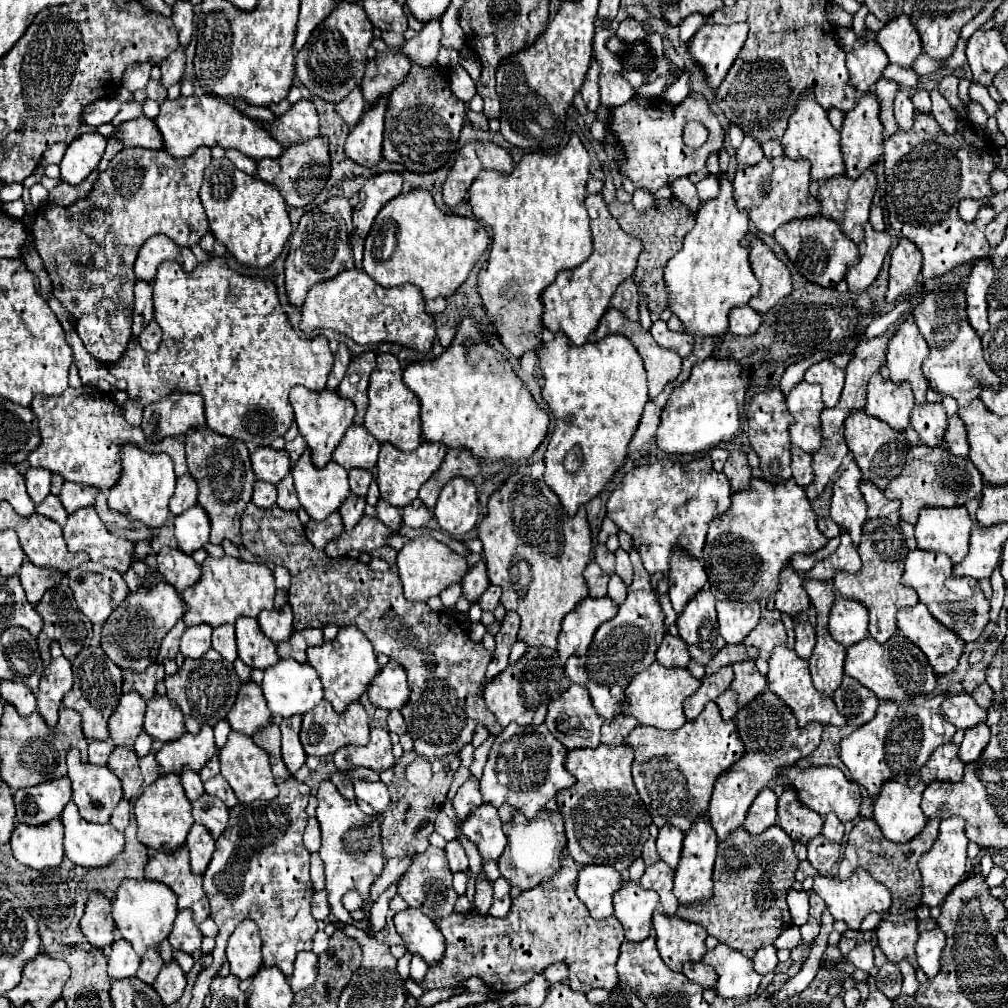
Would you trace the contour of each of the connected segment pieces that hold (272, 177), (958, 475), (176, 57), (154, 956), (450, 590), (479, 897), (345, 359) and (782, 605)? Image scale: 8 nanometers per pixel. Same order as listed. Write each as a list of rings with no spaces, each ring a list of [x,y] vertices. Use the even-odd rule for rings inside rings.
[[[324,135],[290,145],[278,159],[266,157],[258,161],[258,177],[266,183],[276,185],[290,207],[306,207],[324,189],[328,175],[330,175],[330,153],[328,153],[328,137]]]
[[[946,453],[946,457],[930,457],[926,459],[922,457],[912,457],[902,473],[890,481],[890,485],[884,489],[886,497],[890,499],[900,499],[902,507],[900,507],[900,519],[908,521],[908,523],[916,523],[918,519],[918,511],[926,505],[932,507],[956,507],[956,505],[964,505],[966,501],[982,495],[984,489],[984,481],[982,475],[978,473],[978,469],[974,469],[974,463],[968,457],[956,457]],[[950,465],[950,467],[948,467]],[[948,469],[952,469],[952,481],[948,481]]]
[[[178,47],[174,53],[170,53],[160,63],[160,69],[162,69],[162,83],[166,87],[170,87],[176,81],[180,81],[182,79],[182,73],[184,73],[184,49]]]
[[[148,949],[140,961],[140,967],[138,967],[138,979],[142,979],[144,983],[152,985],[154,983],[154,977],[158,975],[158,969],[164,965],[160,953],[156,949]]]
[[[460,583],[446,587],[446,591],[442,591],[442,593],[440,593],[440,599],[442,599],[444,609],[452,609],[452,607],[456,605],[456,601],[458,601],[458,597],[460,597],[460,595],[462,595],[462,591],[460,591]]]
[[[482,881],[476,883],[476,893],[474,893],[474,909],[480,915],[488,915],[492,905],[492,889],[490,889],[490,881]]]
[[[340,343],[340,345],[338,345],[338,351],[336,351],[336,355],[334,355],[332,371],[330,371],[330,375],[328,375],[328,383],[326,383],[328,389],[336,389],[336,387],[338,387],[338,383],[342,381],[346,369],[348,369],[350,359],[352,359],[352,353],[348,351],[348,347],[346,347],[344,343]]]
[[[784,567],[778,577],[778,589],[768,599],[768,609],[778,609],[788,615],[796,615],[810,607],[810,597],[802,589],[802,579],[792,567]]]

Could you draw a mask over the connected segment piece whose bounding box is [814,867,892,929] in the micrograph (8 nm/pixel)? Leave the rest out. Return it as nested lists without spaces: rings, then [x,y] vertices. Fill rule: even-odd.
[[[860,867],[848,879],[838,879],[834,875],[816,875],[814,891],[826,901],[832,917],[846,921],[850,929],[860,929],[860,923],[868,913],[886,911],[892,903],[892,897],[890,897],[890,891],[886,889],[886,885],[874,881],[874,877],[870,877],[870,873]]]

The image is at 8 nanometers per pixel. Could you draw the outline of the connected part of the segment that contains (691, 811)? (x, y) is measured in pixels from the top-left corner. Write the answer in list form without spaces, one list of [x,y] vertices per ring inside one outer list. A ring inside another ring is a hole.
[[[714,701],[678,731],[640,725],[632,729],[624,743],[634,749],[632,777],[652,821],[658,827],[674,825],[680,831],[690,829],[692,821],[700,813],[706,813],[716,777],[742,755],[742,741],[738,741],[736,725],[732,721],[722,721]]]

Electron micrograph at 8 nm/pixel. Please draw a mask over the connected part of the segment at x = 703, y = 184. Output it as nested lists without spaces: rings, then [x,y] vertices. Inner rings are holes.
[[[711,174],[707,175],[696,184],[696,189],[700,202],[717,197],[720,190],[717,177]]]

